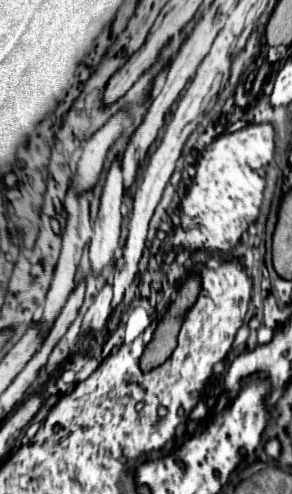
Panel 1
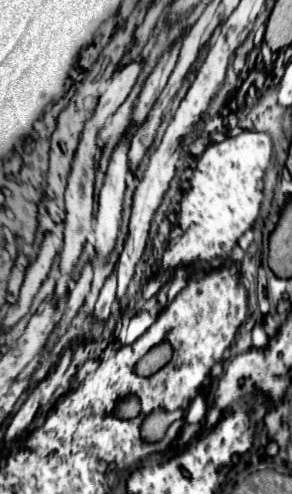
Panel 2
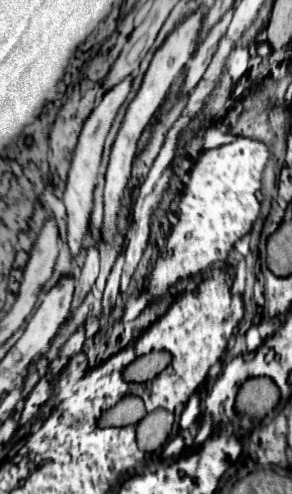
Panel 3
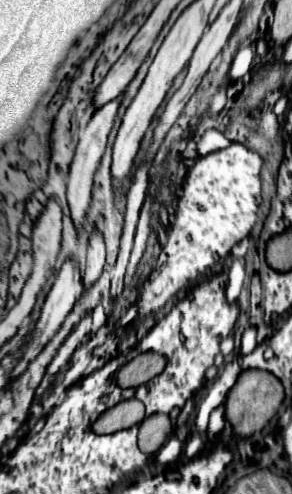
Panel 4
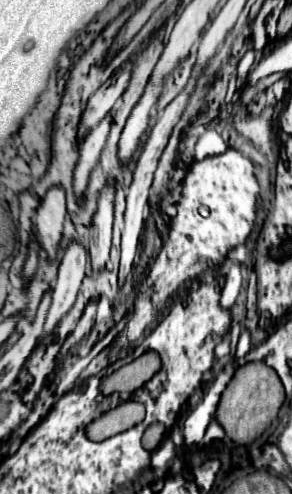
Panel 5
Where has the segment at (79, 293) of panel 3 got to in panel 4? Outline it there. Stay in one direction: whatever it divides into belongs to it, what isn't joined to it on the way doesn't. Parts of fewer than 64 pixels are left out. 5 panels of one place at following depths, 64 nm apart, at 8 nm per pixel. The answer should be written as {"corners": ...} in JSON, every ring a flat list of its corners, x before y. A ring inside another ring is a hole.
{"corners":[[94,230,90,244,88,244,88,262,86,262,86,270,84,270,84,286,92,286,98,276,102,274,106,264,106,242,104,242,104,234,102,230]]}

